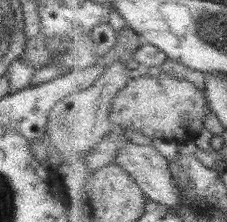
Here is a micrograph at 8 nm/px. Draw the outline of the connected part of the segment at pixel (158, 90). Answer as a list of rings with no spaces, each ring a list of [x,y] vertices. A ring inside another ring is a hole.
[[[143,73],[140,78],[131,79],[129,86],[116,94],[110,121],[118,130],[123,126],[132,128],[148,138],[175,141],[181,147],[189,148],[204,132],[206,116],[211,113],[206,92],[195,84],[163,73],[157,78]]]

